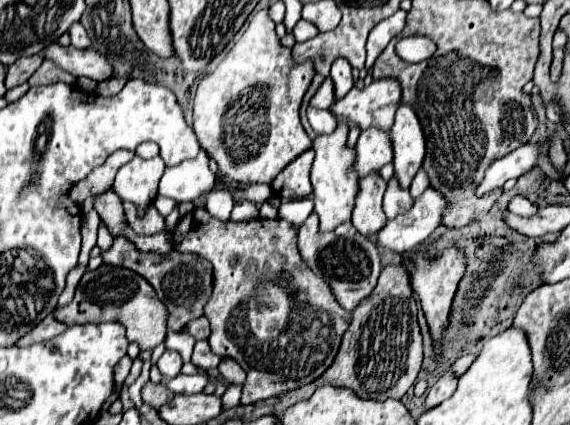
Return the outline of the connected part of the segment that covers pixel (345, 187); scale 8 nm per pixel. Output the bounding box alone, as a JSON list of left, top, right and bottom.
[312,121,358,231]

